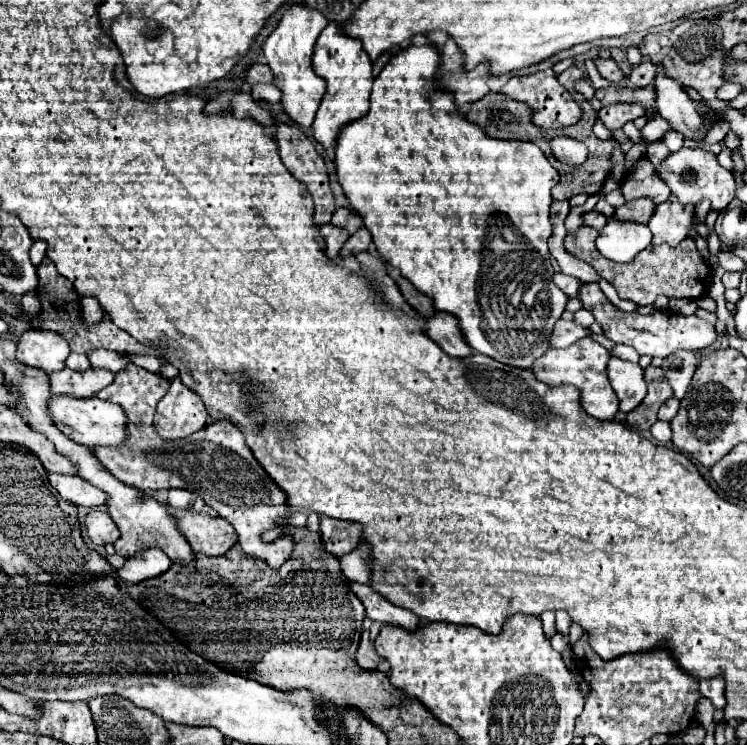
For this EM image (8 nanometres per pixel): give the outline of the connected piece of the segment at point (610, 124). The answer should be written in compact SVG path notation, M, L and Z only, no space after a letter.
M620 103L620 105L606 105L606 107L602 107L600 113L598 113L598 119L604 123L604 127L616 131L626 121L634 121L640 115L644 115L644 107L642 105Z

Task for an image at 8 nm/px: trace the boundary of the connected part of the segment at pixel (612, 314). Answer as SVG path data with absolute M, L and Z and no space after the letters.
M582 283L578 299L582 301L584 309L588 309L596 323L602 327L604 335L614 341L614 343L622 343L622 345L630 345L634 347L640 355L650 355L650 357L668 357L672 355L676 349L688 349L688 351L698 351L704 349L708 345L712 345L718 337L714 325L690 315L684 317L680 313L672 313L672 311L656 311L650 315L640 315L640 313L626 313L622 309L618 309L614 303L610 303L606 299L606 295L602 293L602 289L598 287L598 283Z

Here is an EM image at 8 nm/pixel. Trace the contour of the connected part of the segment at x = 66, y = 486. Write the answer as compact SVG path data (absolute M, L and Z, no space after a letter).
M48 473L48 481L54 489L58 489L60 497L82 507L98 507L106 503L106 493L90 485L88 481L74 477L74 475L60 475L60 473Z

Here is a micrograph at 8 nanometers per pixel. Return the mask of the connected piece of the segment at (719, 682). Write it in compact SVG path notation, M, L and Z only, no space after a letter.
M716 675L710 679L700 679L700 693L708 697L716 709L722 709L726 705L724 701L724 677Z

